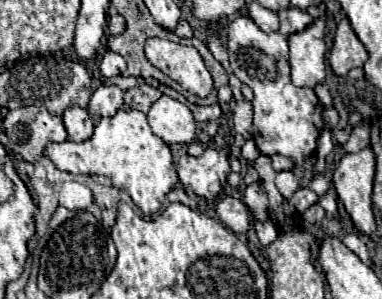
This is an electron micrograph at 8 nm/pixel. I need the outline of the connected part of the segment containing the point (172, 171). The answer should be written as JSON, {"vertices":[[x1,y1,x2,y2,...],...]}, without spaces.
{"vertices":[[119,110,112,118,102,118,90,140,48,144,44,152,60,170,72,174,102,174,108,176,116,188,130,194,144,214,160,210,166,194,176,184,176,168,172,166,170,148,164,140,152,134,146,115,138,110]]}

